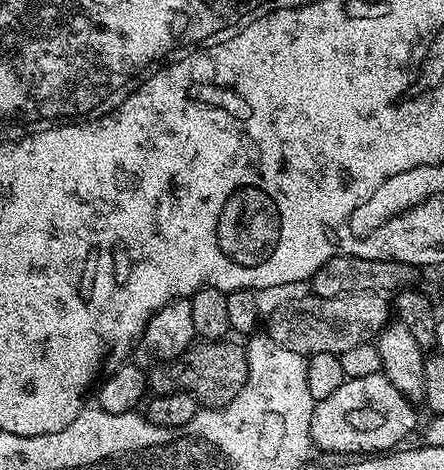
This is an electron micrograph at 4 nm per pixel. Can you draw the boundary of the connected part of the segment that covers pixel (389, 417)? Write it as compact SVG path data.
M383 374L345 379L335 394L316 401L311 418L313 443L325 452L349 452L345 454L377 454L382 450L393 450L416 426L417 411Z

